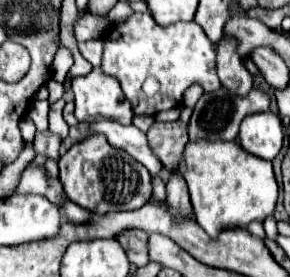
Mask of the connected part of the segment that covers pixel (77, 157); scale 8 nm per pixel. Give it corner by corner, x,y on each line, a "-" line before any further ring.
90,135
74,143
58,161
64,193
88,211
132,211
146,205
152,197
152,177
142,163
126,151
116,149
104,135

